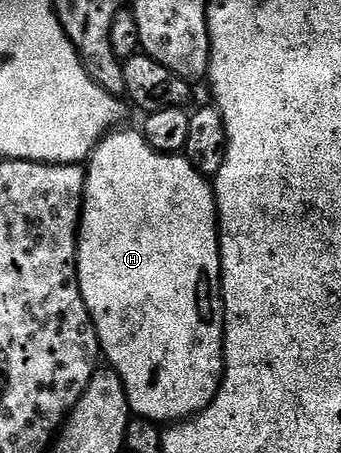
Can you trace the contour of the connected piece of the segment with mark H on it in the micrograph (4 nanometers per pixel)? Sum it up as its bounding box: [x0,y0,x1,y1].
[77,128,225,423]

